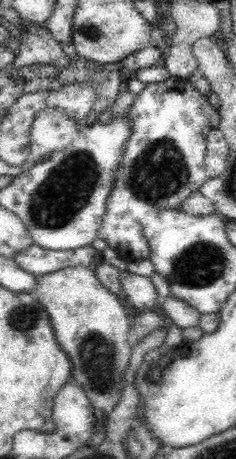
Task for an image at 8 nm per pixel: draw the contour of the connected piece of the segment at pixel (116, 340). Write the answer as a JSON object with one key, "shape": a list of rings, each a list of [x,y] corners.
{"shape":[[[66,267],[59,271],[49,272],[47,275],[38,275],[33,294],[48,312],[57,342],[65,350],[65,354],[73,360],[72,381],[83,387],[95,409],[111,411],[125,389],[122,378],[129,367],[129,357],[131,357],[133,345],[128,340],[129,326],[132,322],[132,317],[129,315],[130,307],[103,286],[97,279],[94,269],[90,267]]]}

